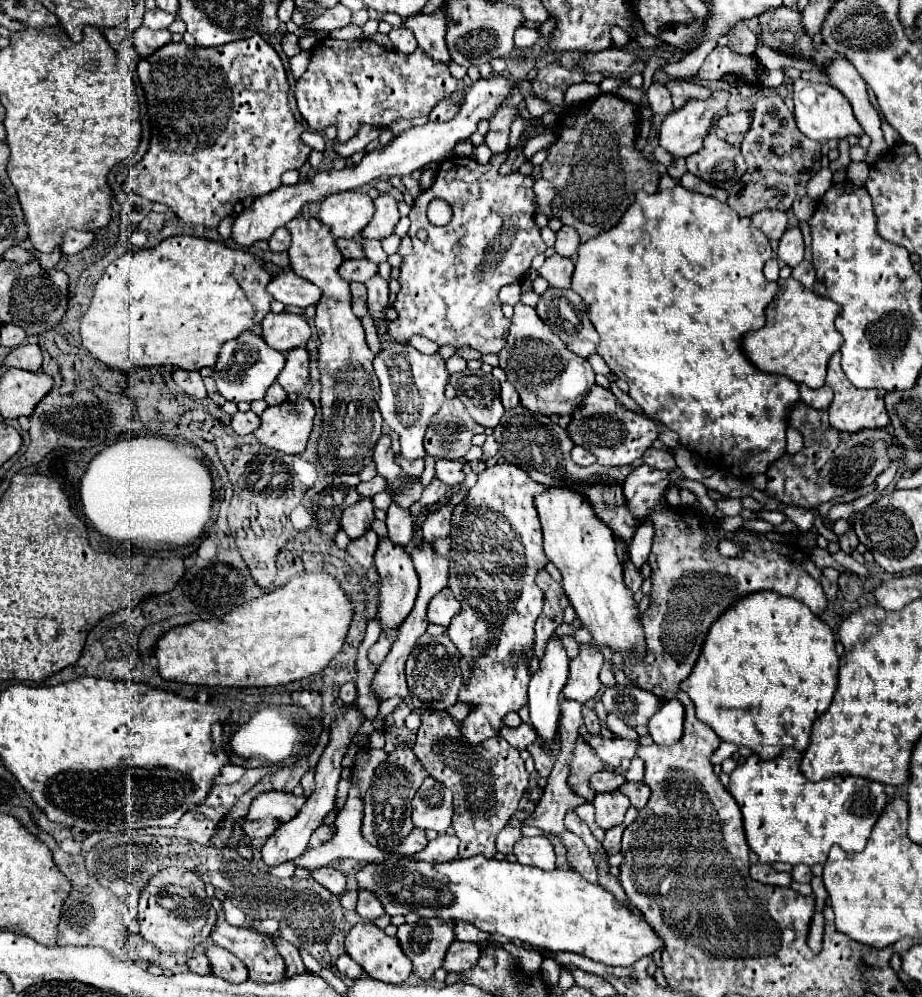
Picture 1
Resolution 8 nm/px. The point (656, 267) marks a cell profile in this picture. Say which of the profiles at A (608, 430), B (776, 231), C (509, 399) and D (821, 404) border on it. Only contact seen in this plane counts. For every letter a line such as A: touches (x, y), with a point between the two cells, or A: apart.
A: touches (651, 417)
B: touches (759, 229)
C: apart
D: touches (798, 391)

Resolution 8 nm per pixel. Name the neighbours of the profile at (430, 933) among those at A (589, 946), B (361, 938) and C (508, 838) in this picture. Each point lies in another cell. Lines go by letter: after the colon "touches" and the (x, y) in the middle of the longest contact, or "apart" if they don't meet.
A: touches (439, 919)
B: touches (404, 952)
C: apart

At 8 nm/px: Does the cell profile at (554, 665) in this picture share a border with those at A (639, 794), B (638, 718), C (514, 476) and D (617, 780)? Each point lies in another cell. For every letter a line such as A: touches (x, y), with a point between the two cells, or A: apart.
A: apart
B: apart
C: touches (527, 689)
D: apart

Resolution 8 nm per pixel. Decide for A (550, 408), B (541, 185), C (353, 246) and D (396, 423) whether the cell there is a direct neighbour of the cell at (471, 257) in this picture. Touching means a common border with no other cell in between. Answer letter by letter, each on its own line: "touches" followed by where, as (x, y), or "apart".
A: touches (506, 337)
B: touches (533, 193)
C: apart
D: touches (400, 342)

